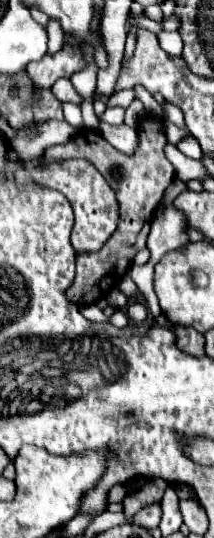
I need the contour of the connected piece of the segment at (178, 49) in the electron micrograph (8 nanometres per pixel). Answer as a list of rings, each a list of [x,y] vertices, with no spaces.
[[[158,32],[158,42],[160,48],[170,54],[170,56],[180,56],[182,54],[182,38],[176,32]]]

